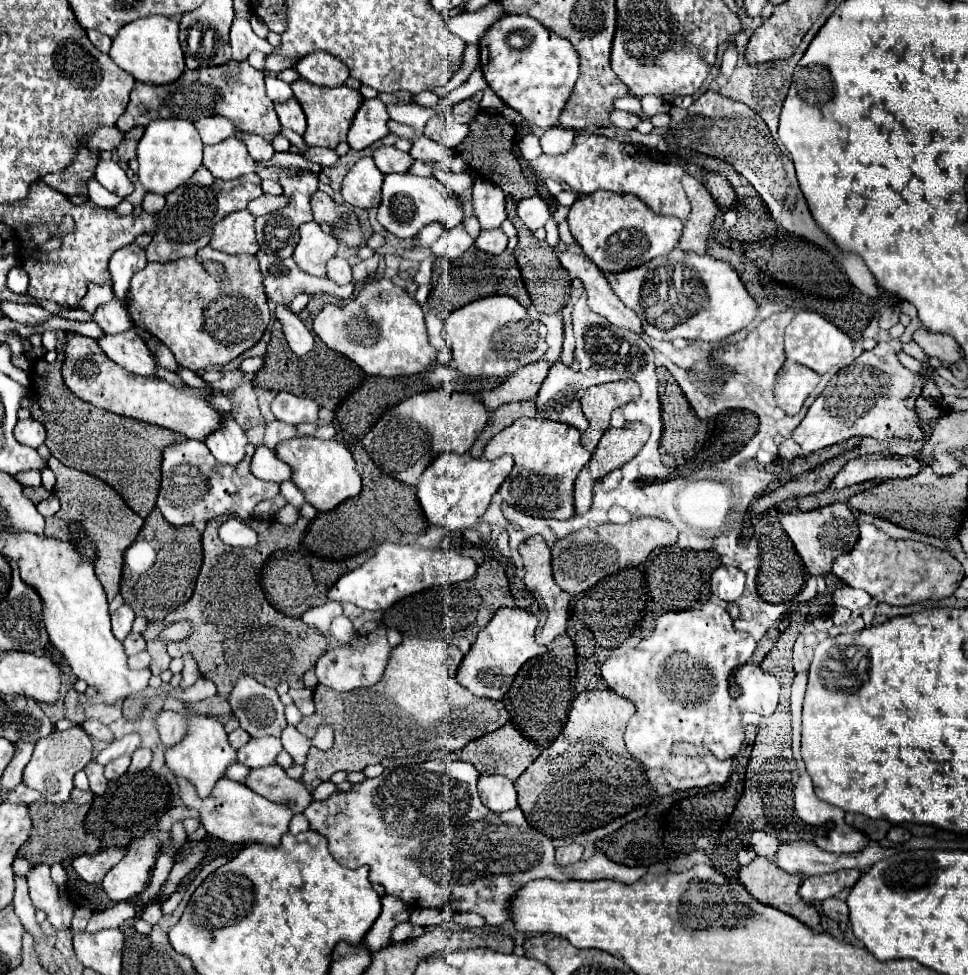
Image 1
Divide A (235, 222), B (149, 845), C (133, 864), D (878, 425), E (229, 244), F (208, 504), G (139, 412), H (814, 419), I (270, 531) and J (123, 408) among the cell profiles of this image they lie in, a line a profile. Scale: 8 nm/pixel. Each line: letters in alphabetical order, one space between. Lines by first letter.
A E
B C
D H
F
G J
I

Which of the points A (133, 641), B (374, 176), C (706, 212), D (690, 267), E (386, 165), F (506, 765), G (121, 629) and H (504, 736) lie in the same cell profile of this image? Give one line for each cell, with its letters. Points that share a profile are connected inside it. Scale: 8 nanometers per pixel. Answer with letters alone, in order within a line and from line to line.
A
B
C
D
E
F H
G

